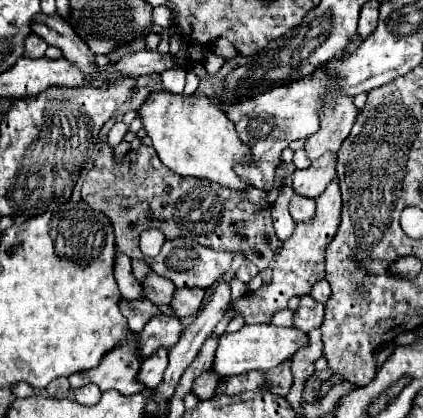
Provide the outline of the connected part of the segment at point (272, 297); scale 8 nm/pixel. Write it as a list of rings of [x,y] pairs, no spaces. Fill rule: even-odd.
[[[333,180],[323,192],[323,196],[319,196],[315,202],[317,202],[315,218],[309,220],[307,224],[297,224],[291,238],[283,242],[283,248],[275,258],[273,280],[263,284],[255,292],[243,294],[235,304],[231,304],[229,310],[233,312],[233,318],[243,316],[245,324],[269,324],[275,312],[287,308],[287,302],[291,300],[291,296],[309,294],[311,286],[325,278],[325,248],[337,232],[339,212],[341,212],[341,196],[339,196],[337,180]]]

